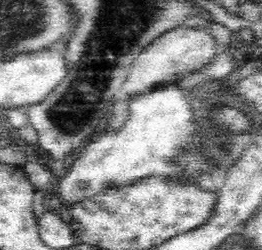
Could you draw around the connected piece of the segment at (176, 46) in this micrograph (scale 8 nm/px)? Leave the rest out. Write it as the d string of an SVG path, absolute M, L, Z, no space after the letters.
M176 28L167 30L159 38L153 40L143 52L133 60L133 66L129 70L119 88L118 96L133 97L148 93L153 86L165 84L165 82L179 82L194 72L201 70L206 64L213 62L213 57L217 54L215 49L215 38L203 28L187 29Z

